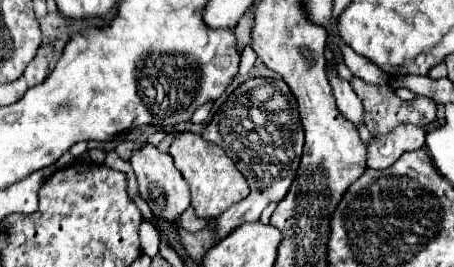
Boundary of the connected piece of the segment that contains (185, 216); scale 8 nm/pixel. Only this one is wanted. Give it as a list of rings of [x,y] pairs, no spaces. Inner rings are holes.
[[[188,208],[186,212],[180,214],[180,218],[174,222],[176,228],[182,228],[182,230],[188,230],[188,232],[196,232],[200,228],[204,228],[208,224],[208,220],[204,218],[196,218],[194,214],[194,208]]]

